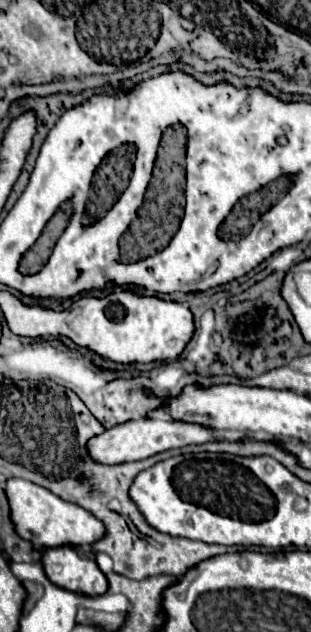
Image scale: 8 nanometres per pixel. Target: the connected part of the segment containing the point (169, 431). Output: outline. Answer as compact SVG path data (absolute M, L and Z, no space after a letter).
M157 409L150 412L144 420L130 420L130 422L118 424L106 430L104 434L92 438L88 442L88 452L100 464L122 464L122 462L132 462L132 460L144 460L164 450L174 450L188 444L204 444L204 442L214 442L214 440L218 438L212 428L190 424L190 422L176 422L162 410Z

